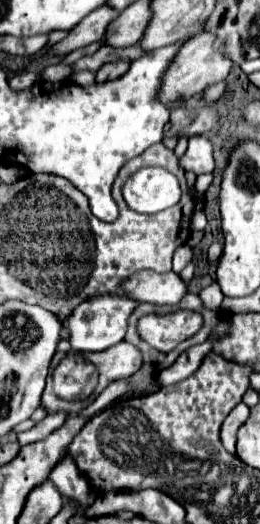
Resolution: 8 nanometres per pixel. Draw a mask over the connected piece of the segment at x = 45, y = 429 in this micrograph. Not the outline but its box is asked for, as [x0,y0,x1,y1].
[17,412,67,446]

